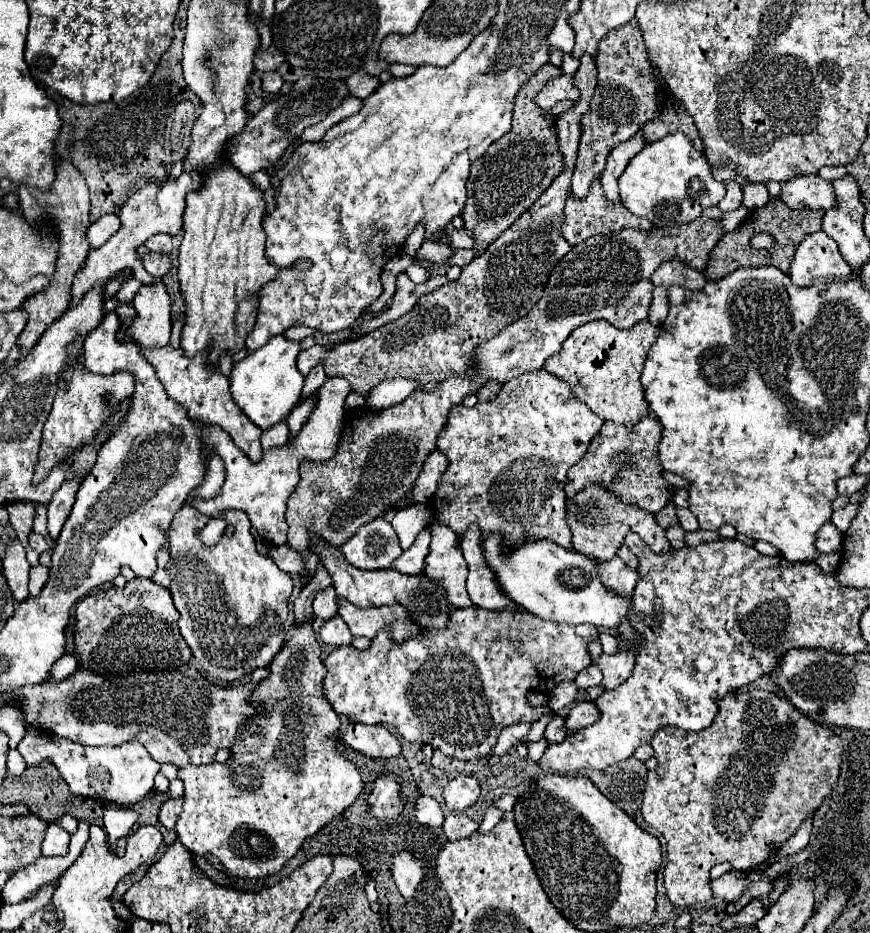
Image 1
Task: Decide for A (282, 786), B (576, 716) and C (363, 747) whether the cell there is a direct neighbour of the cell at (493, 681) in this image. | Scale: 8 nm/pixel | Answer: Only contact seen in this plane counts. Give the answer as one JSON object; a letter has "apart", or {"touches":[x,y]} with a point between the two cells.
{"A":{"touches":[323,690]},"B":"apart","C":{"touches":[374,724]}}

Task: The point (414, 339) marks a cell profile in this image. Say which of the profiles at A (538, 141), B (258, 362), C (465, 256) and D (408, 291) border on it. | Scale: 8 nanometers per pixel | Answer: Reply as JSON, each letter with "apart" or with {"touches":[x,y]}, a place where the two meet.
{"A":{"touches":[539,196]},"B":{"touches":[297,367]},"C":{"touches":[469,263]},"D":{"touches":[405,312]}}

